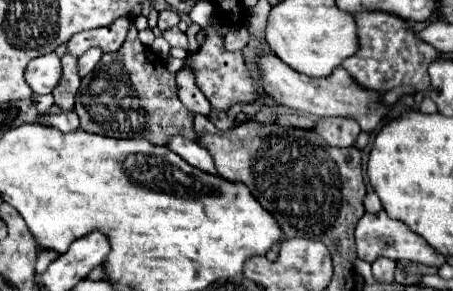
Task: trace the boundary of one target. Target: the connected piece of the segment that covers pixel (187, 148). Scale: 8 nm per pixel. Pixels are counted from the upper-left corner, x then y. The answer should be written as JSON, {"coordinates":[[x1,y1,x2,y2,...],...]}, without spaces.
{"coordinates":[[172,137,170,145,168,145,174,153,178,153,182,159,186,159,186,163,202,169,204,173,210,175,218,175,218,171,214,169,214,161,210,157,210,153,206,153,206,149,202,149,198,143,188,141,184,137]]}

